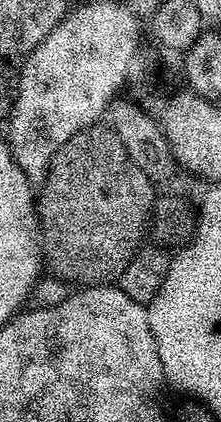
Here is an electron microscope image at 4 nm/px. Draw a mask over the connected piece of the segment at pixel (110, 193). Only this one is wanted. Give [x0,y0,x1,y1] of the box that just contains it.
[37,126,157,287]

